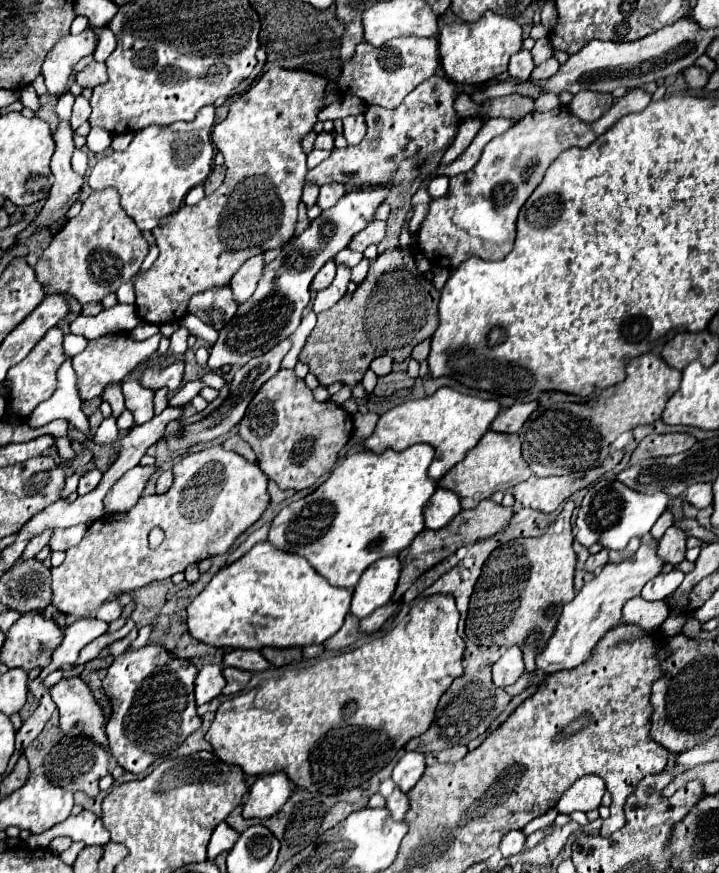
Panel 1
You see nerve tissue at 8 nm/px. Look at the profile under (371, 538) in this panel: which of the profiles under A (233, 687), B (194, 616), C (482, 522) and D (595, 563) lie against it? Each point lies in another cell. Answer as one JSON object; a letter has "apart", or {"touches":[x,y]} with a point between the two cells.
{"A":"apart","B":{"touches":[309,564]},"C":{"touches":[410,541]},"D":"apart"}

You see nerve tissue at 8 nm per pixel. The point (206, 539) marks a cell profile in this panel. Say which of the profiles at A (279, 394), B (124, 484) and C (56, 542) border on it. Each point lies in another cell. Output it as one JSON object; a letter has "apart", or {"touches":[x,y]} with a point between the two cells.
{"A":{"touches":[262,470]},"B":{"touches":[128,510]},"C":{"touches":[79,541]}}

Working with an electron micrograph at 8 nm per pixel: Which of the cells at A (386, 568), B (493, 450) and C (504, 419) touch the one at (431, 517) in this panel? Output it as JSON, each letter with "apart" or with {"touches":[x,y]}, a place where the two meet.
{"A":"apart","B":{"touches":[453,492]},"C":"apart"}

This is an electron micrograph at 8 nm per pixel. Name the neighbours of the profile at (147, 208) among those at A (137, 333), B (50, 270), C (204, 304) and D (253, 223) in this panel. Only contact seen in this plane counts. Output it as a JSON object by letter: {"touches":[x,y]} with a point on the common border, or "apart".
{"A":"apart","B":{"touches":[121,205]},"C":"apart","D":{"touches":[167,217]}}

